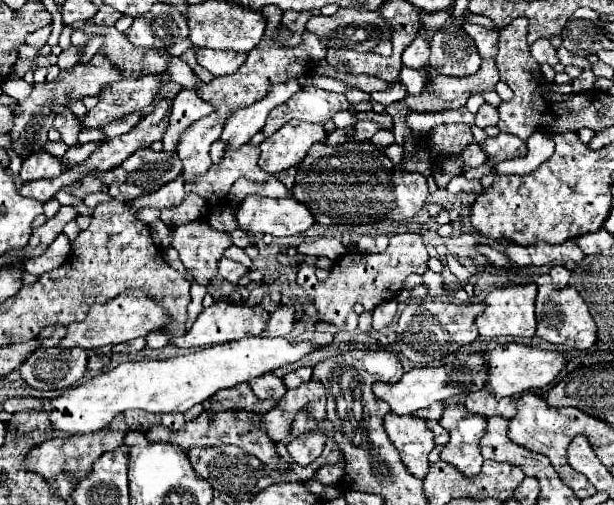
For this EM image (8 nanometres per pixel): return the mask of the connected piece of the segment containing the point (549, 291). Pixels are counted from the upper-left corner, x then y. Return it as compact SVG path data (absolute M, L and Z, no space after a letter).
M549 274L533 276L533 282L539 284L537 302L535 302L535 314L537 314L537 336L551 342L551 344L565 344L571 350L587 350L597 340L597 326L593 316L589 314L589 308L585 300L579 296L579 292L573 286L555 290L551 284Z

